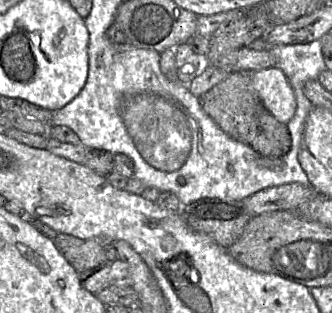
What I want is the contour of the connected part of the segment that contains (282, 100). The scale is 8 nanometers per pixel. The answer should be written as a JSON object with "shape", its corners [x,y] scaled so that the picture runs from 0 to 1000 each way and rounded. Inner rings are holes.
{"shape":[[[831,211],[759,230],[759,272],[798,345],[843,390],[864,396],[889,364],[895,326],[886,288]]]}

